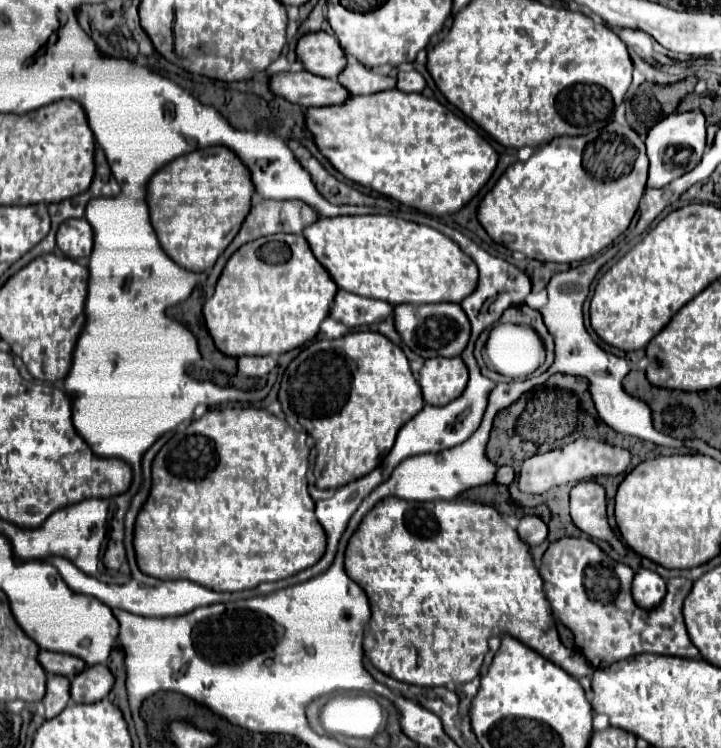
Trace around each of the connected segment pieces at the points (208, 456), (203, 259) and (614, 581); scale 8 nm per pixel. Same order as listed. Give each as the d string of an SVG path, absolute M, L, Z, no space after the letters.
M217 408L217 410L209 410L199 420L183 424L181 430L177 430L175 436L157 452L153 466L151 466L153 468L151 492L137 514L135 532L133 532L133 546L135 546L139 570L143 574L160 580L185 578L191 582L199 582L201 586L207 586L209 590L215 590L215 592L237 592L245 588L255 588L261 582L275 582L275 580L293 576L313 566L325 552L327 536L315 518L315 504L307 492L309 448L307 448L305 438L307 438L305 432L293 430L283 418L277 418L259 408Z
M209 146L175 158L151 176L147 204L151 224L165 254L185 270L205 272L239 232L251 208L249 170L225 146Z
M561 538L551 542L543 554L539 574L545 582L543 590L553 616L575 634L577 650L593 668L607 668L617 660L643 652L699 658L699 650L691 644L681 614L683 600L693 586L691 580L669 580L665 600L653 610L643 610L631 598L634 570L609 558L587 538Z

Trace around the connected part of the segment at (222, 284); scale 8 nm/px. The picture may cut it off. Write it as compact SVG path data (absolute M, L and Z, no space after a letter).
M273 234L243 244L225 264L215 294L203 306L205 326L225 356L279 356L311 342L337 292L301 234Z

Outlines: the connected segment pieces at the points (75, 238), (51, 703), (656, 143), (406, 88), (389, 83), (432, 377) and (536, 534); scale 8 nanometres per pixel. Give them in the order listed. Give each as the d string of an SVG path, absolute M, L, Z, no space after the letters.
M73 218L59 226L57 242L59 242L57 244L59 250L67 258L71 260L89 258L91 248L93 248L93 230L85 218L79 218L79 220Z
M57 674L47 676L47 694L41 700L45 706L47 718L55 718L69 704L69 700L71 700L69 686L71 686L71 682L65 676L57 676Z
M673 112L657 122L645 138L649 158L649 188L663 188L667 182L693 170L705 150L705 122L697 122L701 114Z
M399 70L397 88L403 90L403 92L421 92L425 88L425 80L417 70L411 70L411 72Z
M349 62L339 72L337 80L349 94L373 94L373 92L395 88L395 78L377 74L359 62Z
M429 358L419 374L423 400L433 406L445 406L459 398L469 380L461 358Z
M523 516L517 526L517 534L527 546L533 548L547 538L547 524L539 516Z

